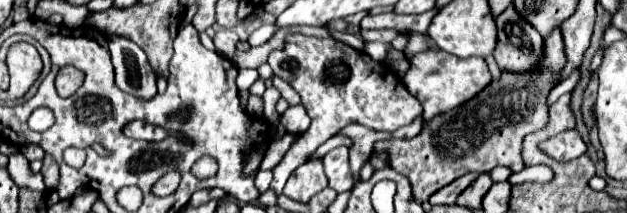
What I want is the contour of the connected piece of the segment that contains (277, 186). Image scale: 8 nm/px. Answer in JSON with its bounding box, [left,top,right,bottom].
[268,33,422,195]

